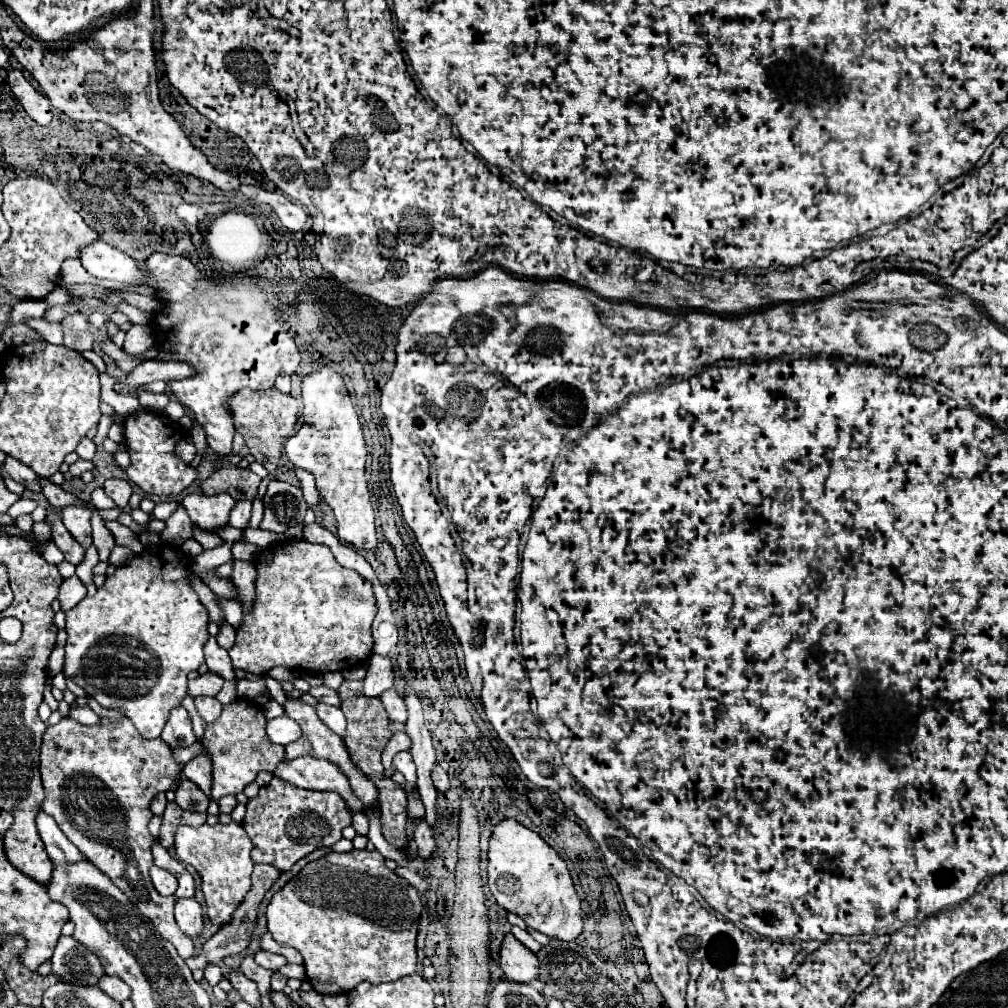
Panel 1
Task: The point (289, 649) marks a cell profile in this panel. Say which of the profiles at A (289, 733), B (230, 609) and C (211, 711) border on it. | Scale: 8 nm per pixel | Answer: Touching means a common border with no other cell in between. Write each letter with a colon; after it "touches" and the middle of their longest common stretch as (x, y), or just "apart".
A: apart
B: touches (241, 623)
C: apart

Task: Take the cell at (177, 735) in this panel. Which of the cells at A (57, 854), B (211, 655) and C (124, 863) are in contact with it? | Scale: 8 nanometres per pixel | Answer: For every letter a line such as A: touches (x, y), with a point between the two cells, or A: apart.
A: apart
B: apart
C: touches (166, 742)

